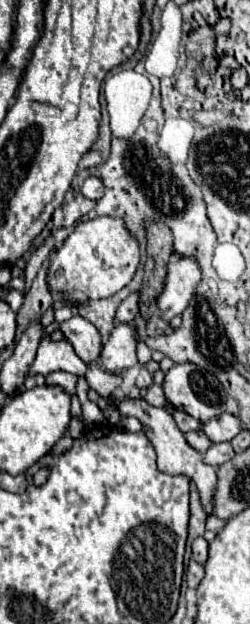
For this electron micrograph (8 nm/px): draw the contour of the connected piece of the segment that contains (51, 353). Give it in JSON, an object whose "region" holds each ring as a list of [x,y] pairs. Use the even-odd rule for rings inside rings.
{"region":[[[45,336],[39,344],[37,358],[31,364],[29,374],[31,376],[35,376],[35,374],[47,376],[47,374],[57,372],[57,370],[71,372],[71,374],[79,376],[79,356],[75,354],[73,346],[67,340],[55,342],[49,336]]]}

